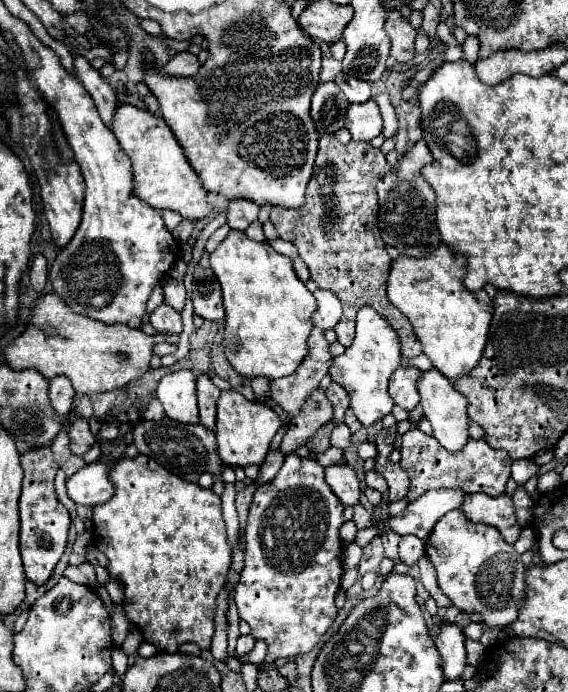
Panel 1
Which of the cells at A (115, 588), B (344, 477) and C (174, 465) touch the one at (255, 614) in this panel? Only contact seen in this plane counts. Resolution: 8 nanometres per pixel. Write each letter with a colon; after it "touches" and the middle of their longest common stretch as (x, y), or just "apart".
A: apart
B: touches (332, 489)
C: apart

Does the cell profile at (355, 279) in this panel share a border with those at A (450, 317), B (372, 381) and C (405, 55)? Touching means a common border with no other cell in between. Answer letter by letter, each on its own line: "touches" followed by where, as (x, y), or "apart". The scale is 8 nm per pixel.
A: touches (400, 310)
B: touches (384, 318)
C: apart

